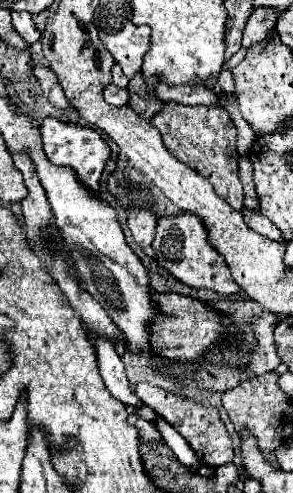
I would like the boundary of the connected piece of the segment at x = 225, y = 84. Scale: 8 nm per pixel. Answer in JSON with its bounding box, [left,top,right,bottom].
[218,71,234,95]

